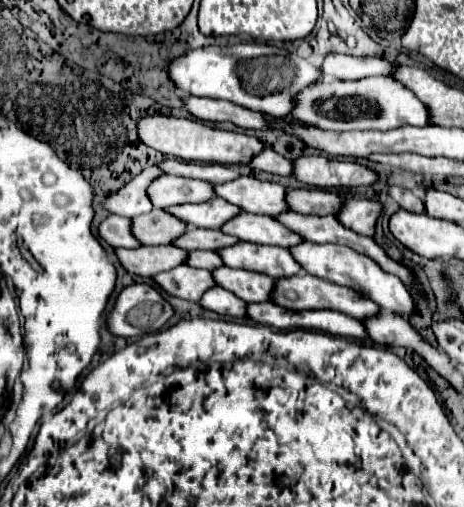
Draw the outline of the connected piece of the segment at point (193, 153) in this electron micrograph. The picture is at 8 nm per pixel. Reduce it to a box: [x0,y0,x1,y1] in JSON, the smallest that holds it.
[139,115,265,165]

